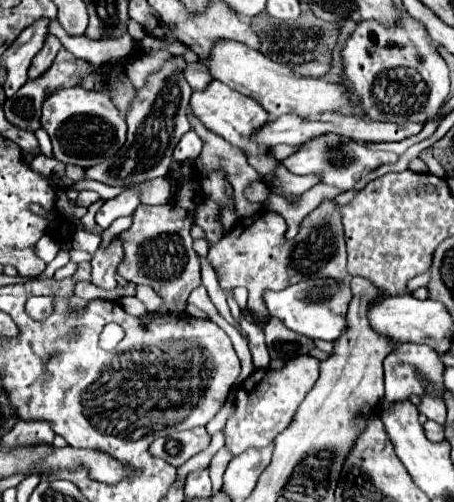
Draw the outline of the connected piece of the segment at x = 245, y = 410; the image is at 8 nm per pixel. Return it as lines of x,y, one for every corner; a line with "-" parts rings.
300,355
288,361
288,365
280,371
256,369
236,393
236,411
224,427
226,447
234,455
240,455
248,447
266,447
278,433
282,433
290,425
306,393
314,387
318,379
318,365
318,359

